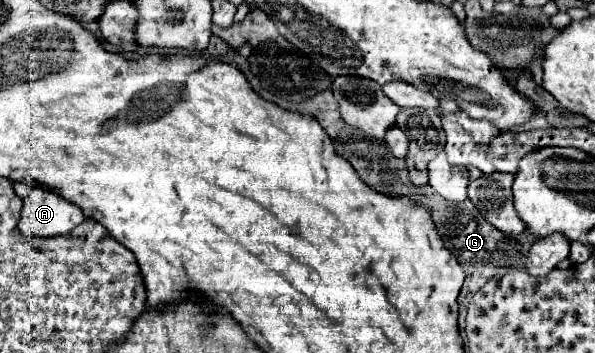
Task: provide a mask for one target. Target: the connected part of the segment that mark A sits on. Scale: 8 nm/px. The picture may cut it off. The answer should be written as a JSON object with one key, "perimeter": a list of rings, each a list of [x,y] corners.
{"perimeter":[[[33,187],[23,203],[21,219],[17,223],[25,237],[55,237],[73,231],[85,221],[85,215],[75,203],[47,191]]]}

